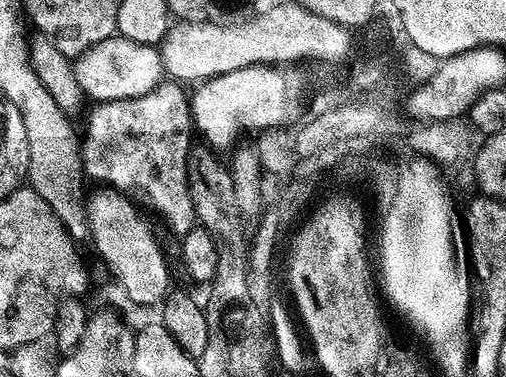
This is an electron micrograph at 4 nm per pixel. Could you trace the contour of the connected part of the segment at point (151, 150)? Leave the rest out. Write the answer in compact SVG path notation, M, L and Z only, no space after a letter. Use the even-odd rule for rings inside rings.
M163 80L153 90L134 98L98 102L89 114L89 127L83 138L83 170L86 175L98 178L98 183L108 184L122 192L142 194L153 210L165 217L165 222L184 236L192 230L197 217L191 204L187 184L187 163L189 162L189 130L191 132L191 98L186 87L176 80Z

